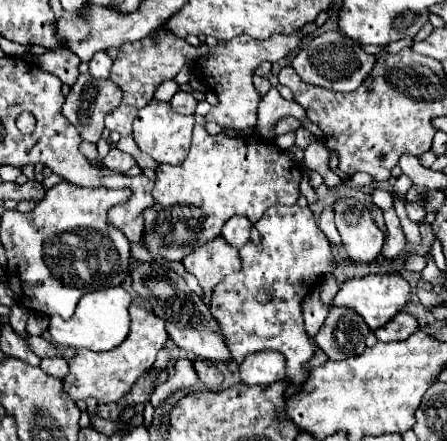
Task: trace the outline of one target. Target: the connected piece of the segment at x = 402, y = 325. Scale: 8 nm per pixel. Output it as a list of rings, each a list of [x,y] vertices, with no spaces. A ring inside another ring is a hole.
[[[401,312],[397,314],[391,322],[387,322],[385,326],[377,328],[373,334],[377,336],[379,342],[399,342],[399,340],[405,340],[409,338],[413,332],[417,332],[419,326],[417,326],[417,320],[407,314],[407,312]]]

